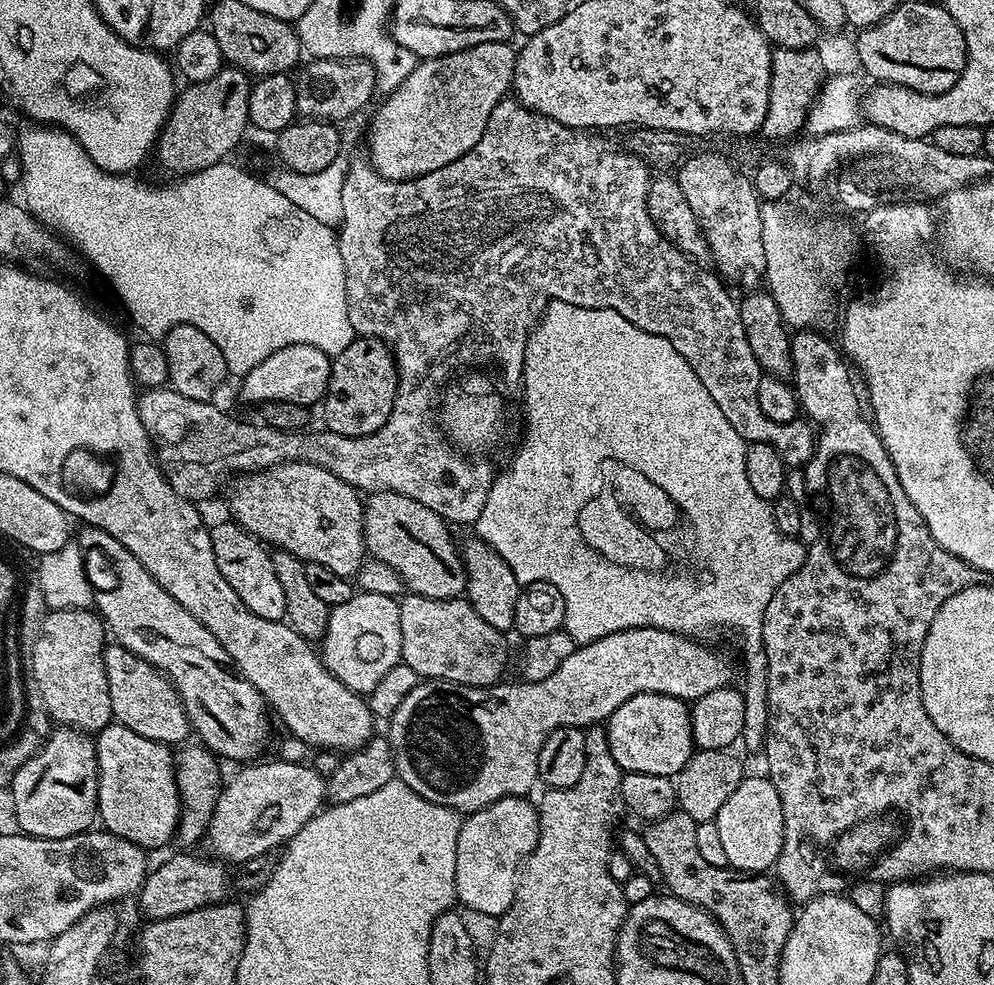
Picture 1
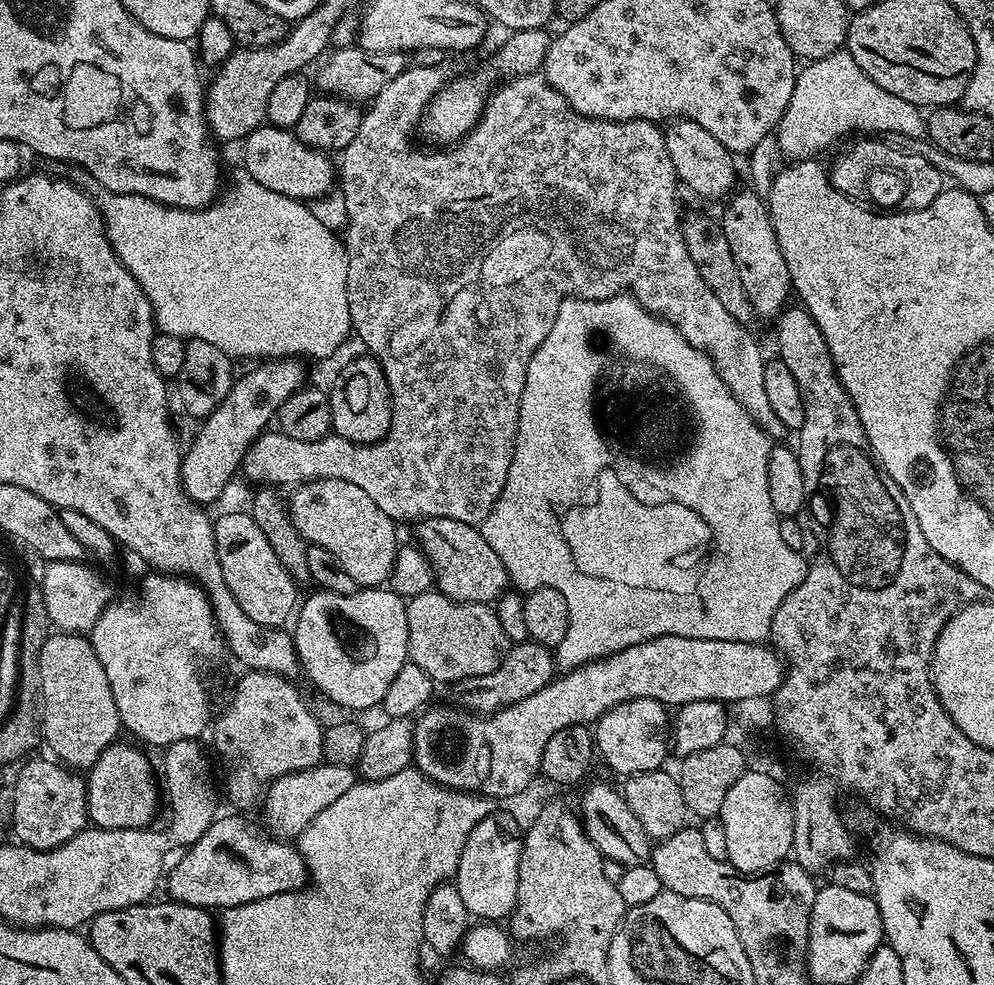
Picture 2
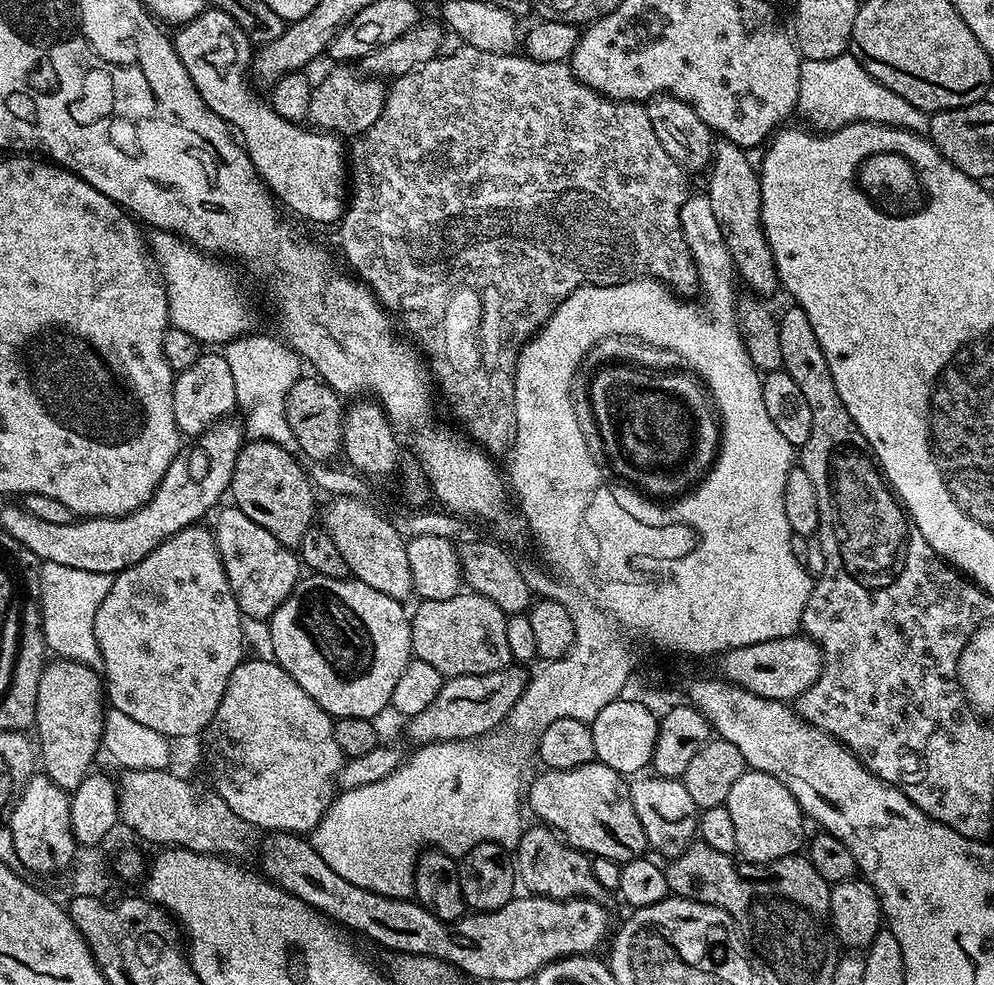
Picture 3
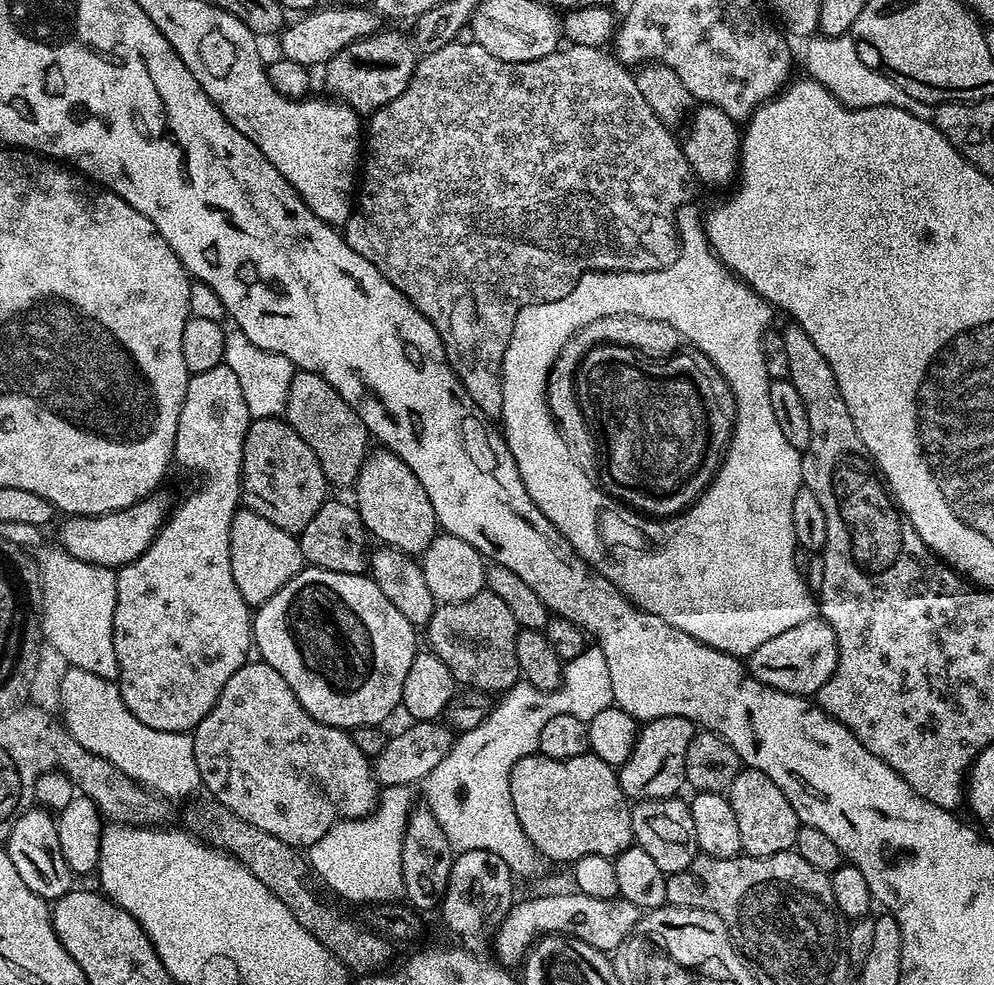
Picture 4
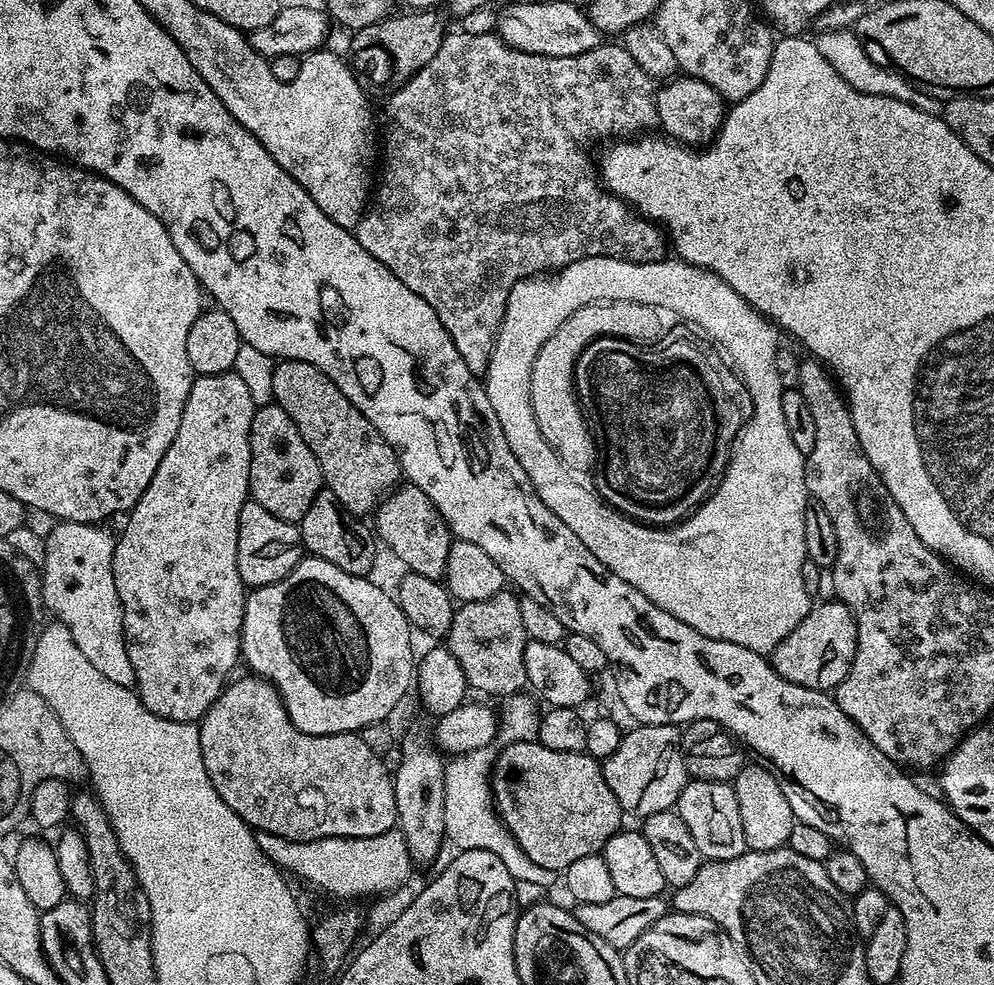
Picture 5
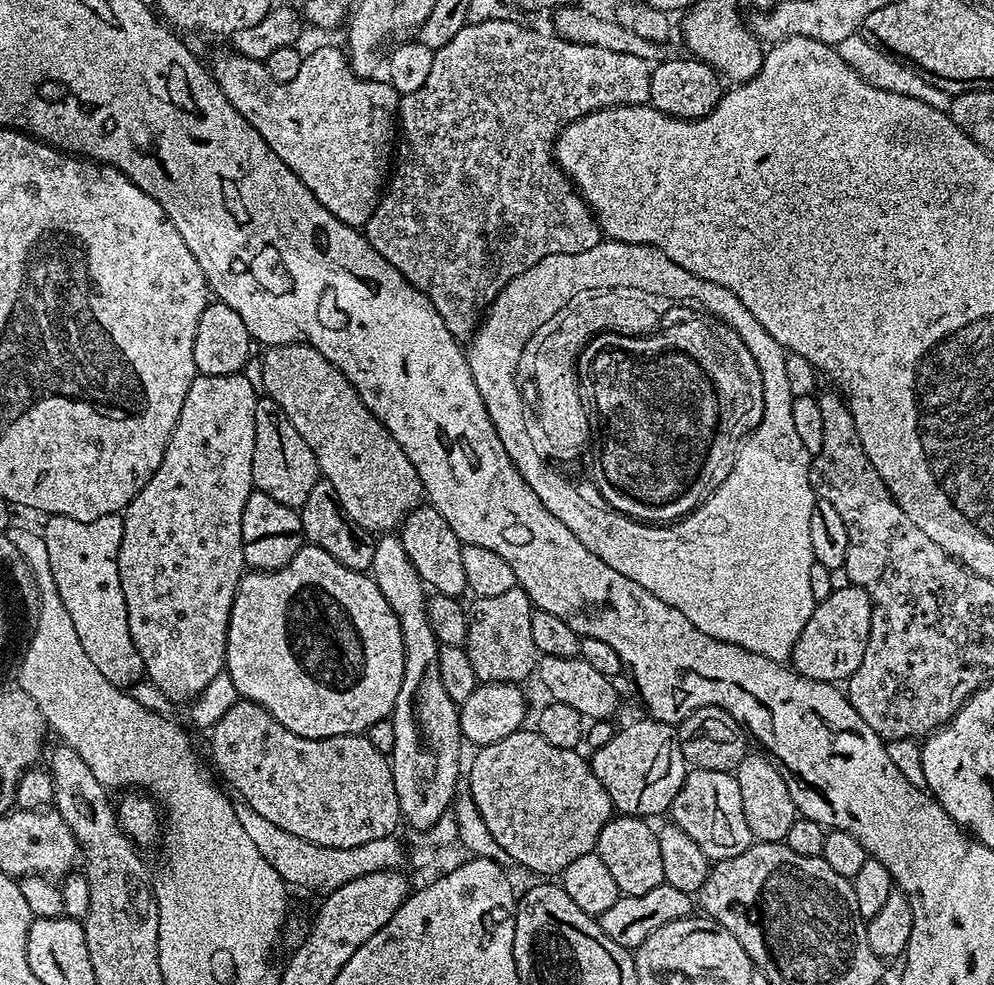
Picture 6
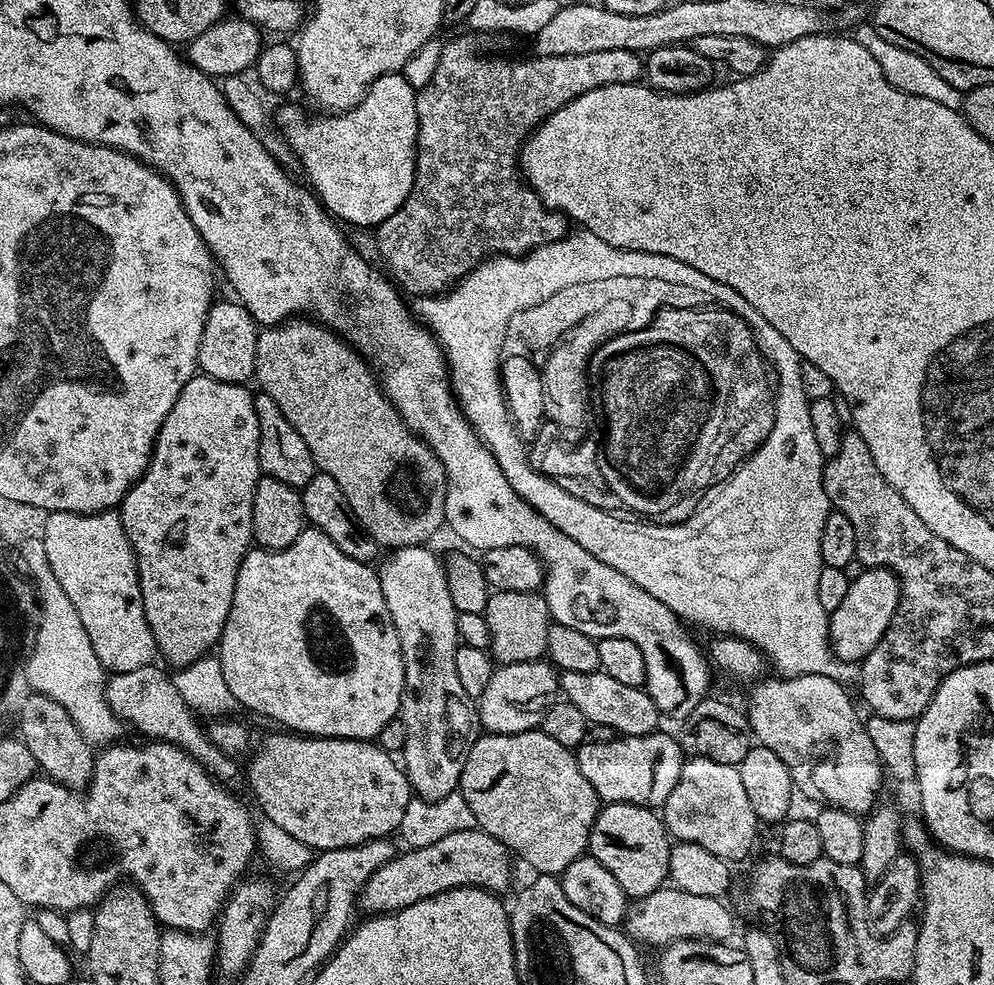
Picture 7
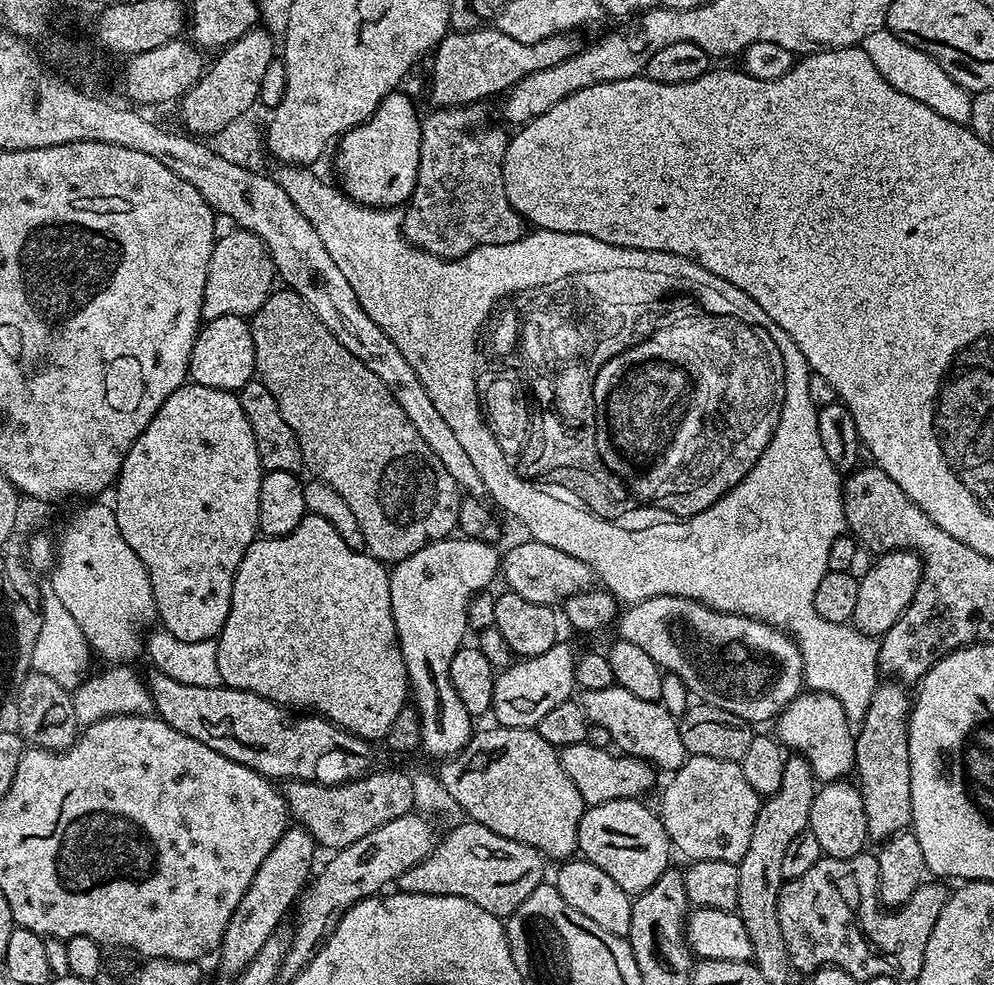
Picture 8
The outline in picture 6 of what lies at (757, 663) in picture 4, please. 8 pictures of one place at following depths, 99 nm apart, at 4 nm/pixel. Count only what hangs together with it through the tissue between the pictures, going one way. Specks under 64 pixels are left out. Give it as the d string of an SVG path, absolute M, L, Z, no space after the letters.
M851 586L834 589L824 601L812 609L798 642L794 642L790 657L791 667L800 676L818 682L836 684L847 681L862 666L862 654L866 654L866 642L870 638L872 600L864 588Z

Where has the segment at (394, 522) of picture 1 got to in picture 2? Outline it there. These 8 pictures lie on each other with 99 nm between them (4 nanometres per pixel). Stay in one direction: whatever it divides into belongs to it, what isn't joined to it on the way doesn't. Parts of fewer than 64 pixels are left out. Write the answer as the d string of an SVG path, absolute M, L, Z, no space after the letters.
M430 518L421 519L415 528L415 543L431 562L434 584L442 595L458 602L492 606L509 591L506 566L502 566L502 558L494 554L477 525L454 522L454 518Z

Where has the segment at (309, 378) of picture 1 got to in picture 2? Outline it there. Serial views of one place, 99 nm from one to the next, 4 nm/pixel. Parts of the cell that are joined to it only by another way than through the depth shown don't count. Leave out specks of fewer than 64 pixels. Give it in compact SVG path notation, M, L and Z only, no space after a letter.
M272 358L252 366L245 376L237 375L226 398L210 415L203 417L200 429L189 448L185 447L180 462L180 485L195 504L209 506L224 492L235 472L241 471L244 455L260 433L273 421L286 402L305 387L304 368L296 358Z

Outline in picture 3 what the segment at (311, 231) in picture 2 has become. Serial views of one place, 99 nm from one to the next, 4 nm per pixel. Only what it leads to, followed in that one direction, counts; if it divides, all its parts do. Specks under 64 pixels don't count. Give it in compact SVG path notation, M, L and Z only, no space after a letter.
M153 231L150 236L150 252L155 267L168 291L168 318L171 327L194 334L201 345L225 346L245 335L253 326L252 312L240 297L240 288L232 272L215 255L200 251L175 232Z

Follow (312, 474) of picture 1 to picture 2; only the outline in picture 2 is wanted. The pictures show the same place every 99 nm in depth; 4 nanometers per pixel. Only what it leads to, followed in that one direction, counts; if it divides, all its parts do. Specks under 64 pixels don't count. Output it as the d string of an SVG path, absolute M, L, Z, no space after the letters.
M338 478L311 480L308 484L293 487L291 492L292 500L290 496L287 501L288 516L308 545L322 546L322 550L334 554L334 558L338 558L338 563L346 569L346 574L350 574L350 578L354 578L360 588L375 588L389 581L396 564L396 553L400 549L397 525L371 500L370 494L365 494L360 487L354 486L354 482L342 482Z

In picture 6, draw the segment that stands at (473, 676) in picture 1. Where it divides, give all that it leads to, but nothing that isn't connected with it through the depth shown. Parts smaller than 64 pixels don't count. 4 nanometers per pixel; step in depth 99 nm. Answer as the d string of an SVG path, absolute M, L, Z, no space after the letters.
M517 586L506 590L506 594L476 596L473 601L472 608L467 609L468 633L463 649L470 658L470 666L474 666L477 681L482 684L523 685L524 679L538 668L531 598Z

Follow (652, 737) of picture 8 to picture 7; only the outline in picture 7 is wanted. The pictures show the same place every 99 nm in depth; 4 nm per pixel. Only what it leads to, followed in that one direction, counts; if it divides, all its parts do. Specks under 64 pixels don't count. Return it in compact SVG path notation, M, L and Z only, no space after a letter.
M560 672L560 692L563 699L569 700L589 722L589 725L610 726L620 736L648 736L661 727L662 714L656 709L655 702L649 698L644 688L625 686L610 678L605 672L578 674L577 672Z

